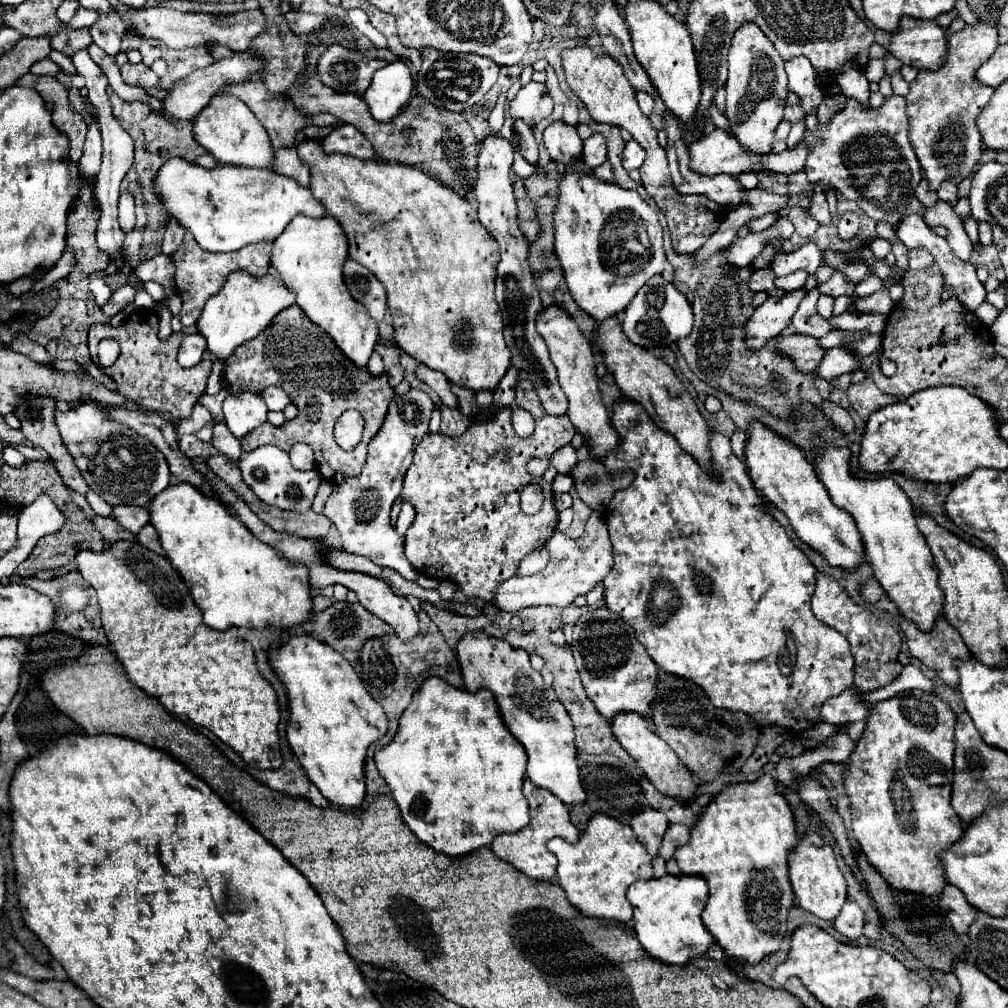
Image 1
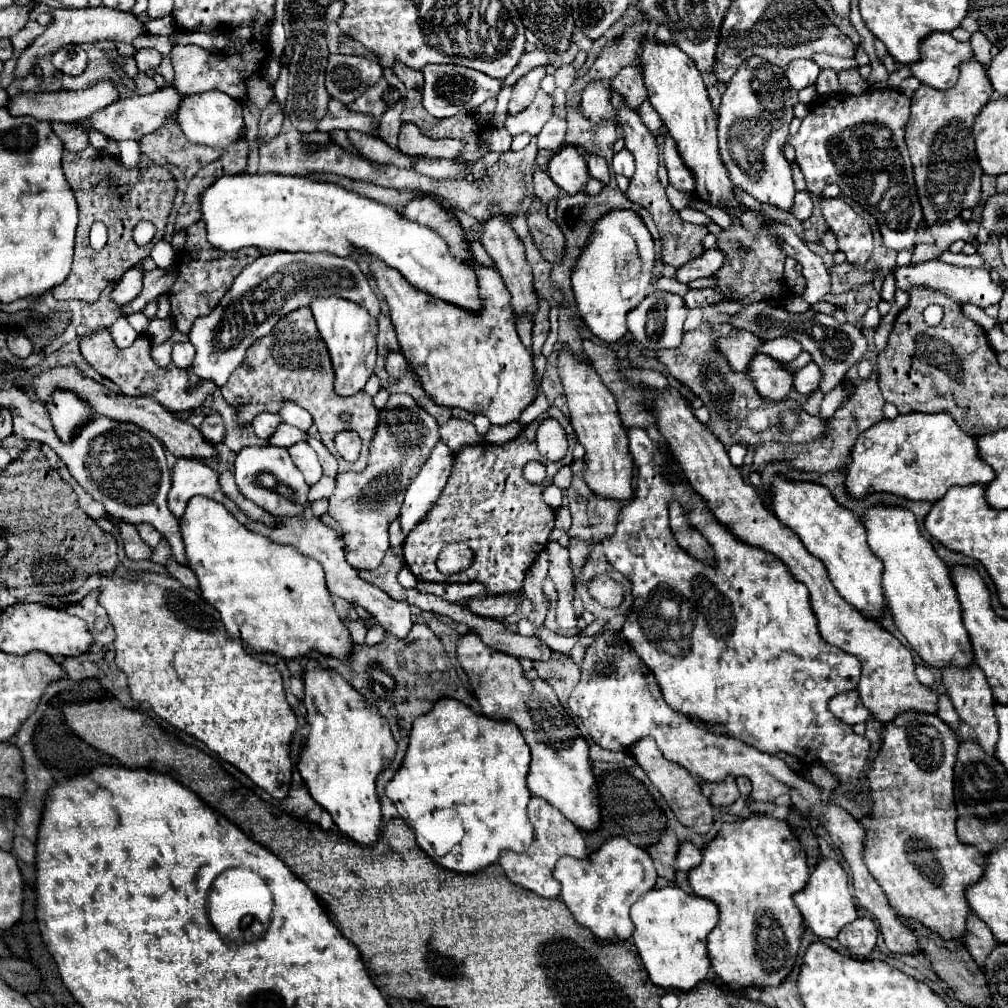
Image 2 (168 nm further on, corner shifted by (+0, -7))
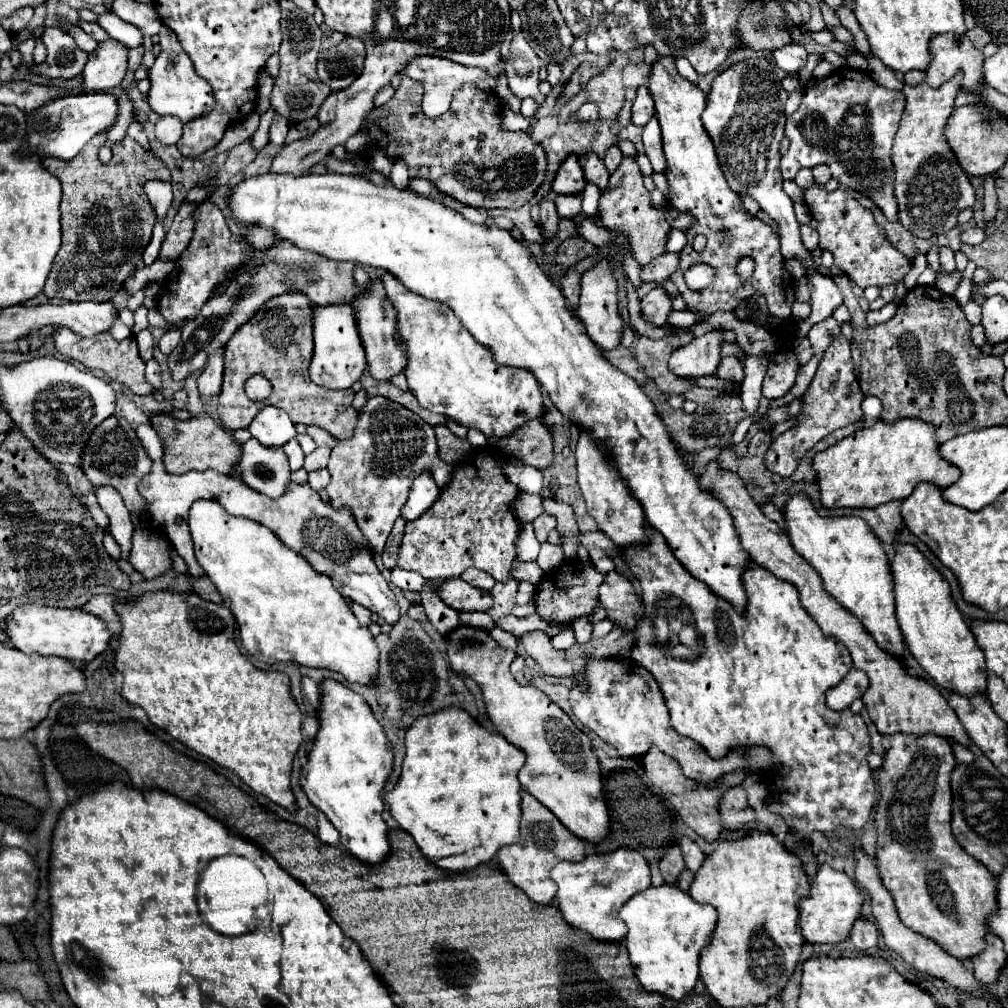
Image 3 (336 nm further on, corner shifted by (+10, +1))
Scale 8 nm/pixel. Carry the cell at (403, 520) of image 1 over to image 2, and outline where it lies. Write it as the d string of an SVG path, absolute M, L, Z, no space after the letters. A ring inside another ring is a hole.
M440 440L430 458L422 466L420 474L414 478L412 486L406 490L406 498L400 510L400 526L402 532L408 534L430 510L430 506L438 500L452 468L452 450Z

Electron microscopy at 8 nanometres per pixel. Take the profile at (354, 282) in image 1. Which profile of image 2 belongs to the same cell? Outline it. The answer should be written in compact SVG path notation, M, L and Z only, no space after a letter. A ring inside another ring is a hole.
M306 252L262 254L262 258L254 260L238 274L234 286L230 286L222 302L218 302L206 318L198 318L194 322L190 330L190 342L196 348L192 370L196 376L224 386L228 376L242 364L246 350L258 338L266 336L274 328L276 320L296 308L308 306L314 296L340 296L364 306L374 318L380 316L380 302L372 292L366 274L352 258Z

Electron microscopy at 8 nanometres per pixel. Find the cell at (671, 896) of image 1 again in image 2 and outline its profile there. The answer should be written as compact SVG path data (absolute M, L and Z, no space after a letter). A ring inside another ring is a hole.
M676 886L662 890L650 890L638 902L634 902L632 922L636 926L632 940L642 958L642 964L650 980L660 988L692 990L698 982L706 980L710 970L710 958L706 948L706 936L718 922L718 908L708 898L686 894Z

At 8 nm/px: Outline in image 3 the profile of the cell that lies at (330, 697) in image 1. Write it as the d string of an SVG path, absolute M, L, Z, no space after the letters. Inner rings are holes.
M326 680L322 684L322 706L320 706L320 730L314 740L314 746L308 754L308 764L302 770L300 784L308 796L308 800L326 814L326 818L340 830L342 846L354 858L364 864L380 864L390 854L388 842L388 826L382 820L384 812L384 784L392 772L392 746L386 738L382 726L374 718L370 706L360 698L360 694L352 692L350 688Z

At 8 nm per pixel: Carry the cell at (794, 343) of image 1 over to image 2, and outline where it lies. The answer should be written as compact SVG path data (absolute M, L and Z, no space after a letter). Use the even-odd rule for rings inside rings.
M758 354L750 362L750 376L758 392L768 400L782 400L794 390L794 370L768 354Z

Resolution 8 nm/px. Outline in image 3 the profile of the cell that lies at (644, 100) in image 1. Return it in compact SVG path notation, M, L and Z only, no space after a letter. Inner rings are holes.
M638 86L636 100L632 104L632 124L644 126L654 116L654 102L648 86Z

